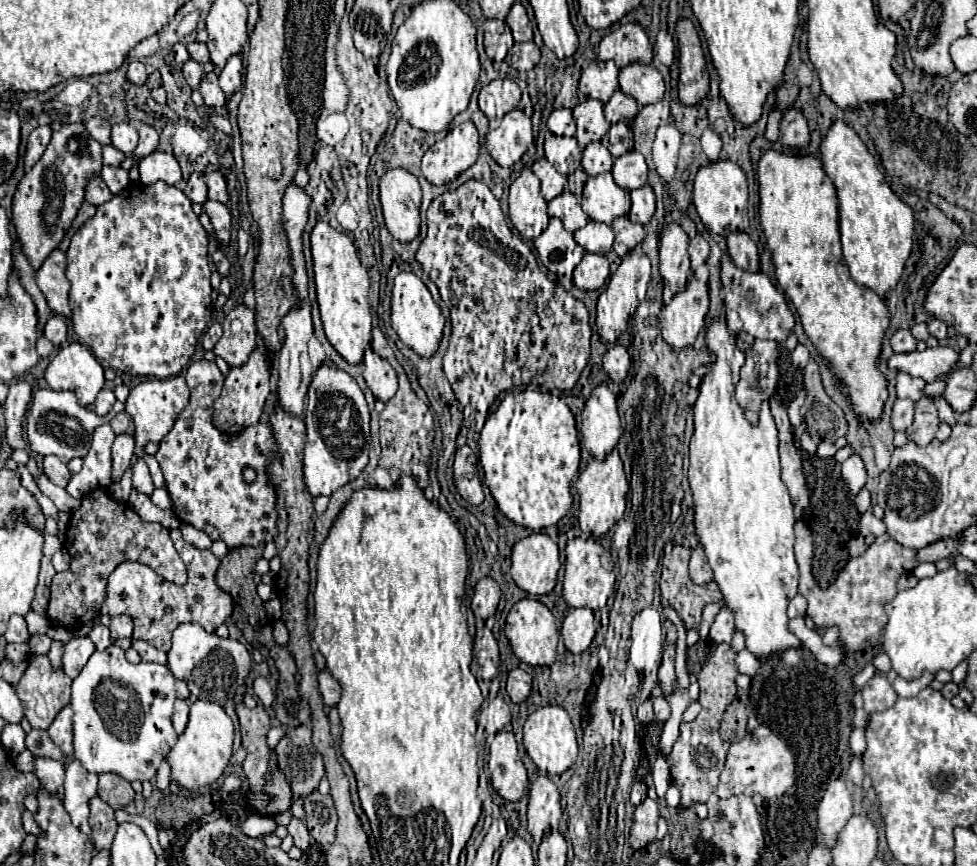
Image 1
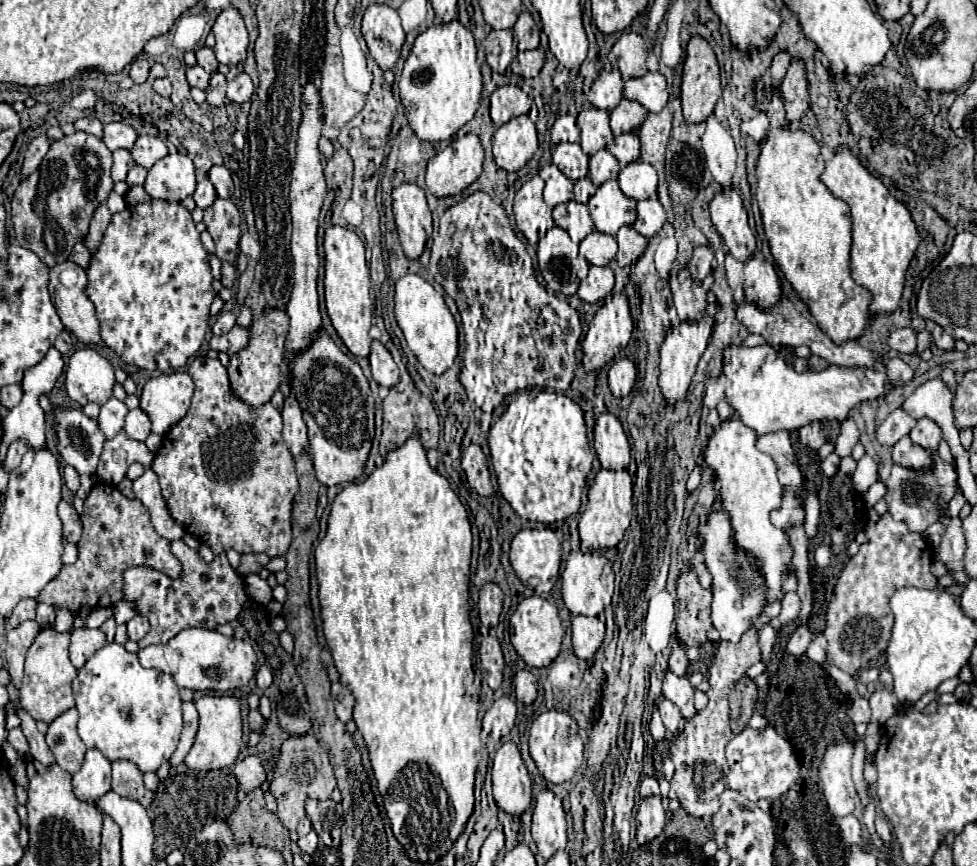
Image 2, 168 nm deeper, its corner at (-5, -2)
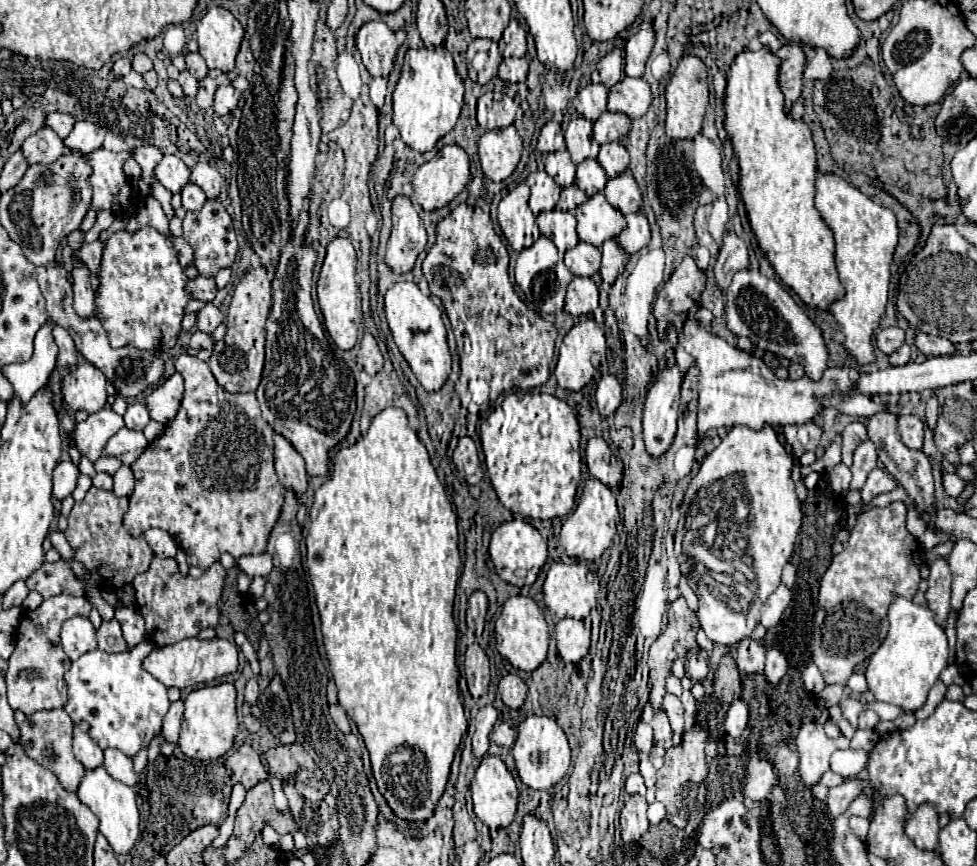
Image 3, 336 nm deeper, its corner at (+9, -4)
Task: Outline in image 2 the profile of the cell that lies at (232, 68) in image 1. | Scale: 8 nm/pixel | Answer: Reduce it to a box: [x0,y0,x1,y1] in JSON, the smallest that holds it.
[228,71,254,103]

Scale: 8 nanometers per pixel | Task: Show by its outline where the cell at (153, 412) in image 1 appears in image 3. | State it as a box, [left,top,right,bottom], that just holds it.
[146,373,184,423]

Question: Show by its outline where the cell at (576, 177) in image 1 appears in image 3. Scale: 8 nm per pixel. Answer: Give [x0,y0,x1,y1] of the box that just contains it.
[558,185,588,213]

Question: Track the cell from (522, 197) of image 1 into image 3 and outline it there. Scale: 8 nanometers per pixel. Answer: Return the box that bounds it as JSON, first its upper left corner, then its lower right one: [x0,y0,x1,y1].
[498,183,539,253]

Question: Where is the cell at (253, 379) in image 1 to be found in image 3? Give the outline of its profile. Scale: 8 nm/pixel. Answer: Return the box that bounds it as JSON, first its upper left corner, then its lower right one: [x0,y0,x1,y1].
[208,267,270,393]

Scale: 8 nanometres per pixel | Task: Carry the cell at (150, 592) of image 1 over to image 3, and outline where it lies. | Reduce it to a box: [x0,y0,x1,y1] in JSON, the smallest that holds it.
[132,557,226,647]

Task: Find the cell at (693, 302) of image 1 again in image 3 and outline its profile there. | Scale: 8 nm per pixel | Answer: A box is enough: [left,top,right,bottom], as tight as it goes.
[644,365,682,457]

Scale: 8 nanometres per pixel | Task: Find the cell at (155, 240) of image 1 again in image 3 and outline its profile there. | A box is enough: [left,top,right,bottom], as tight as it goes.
[96,227,188,353]

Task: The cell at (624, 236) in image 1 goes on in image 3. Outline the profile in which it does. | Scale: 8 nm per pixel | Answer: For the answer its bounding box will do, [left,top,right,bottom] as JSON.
[600,239,628,285]

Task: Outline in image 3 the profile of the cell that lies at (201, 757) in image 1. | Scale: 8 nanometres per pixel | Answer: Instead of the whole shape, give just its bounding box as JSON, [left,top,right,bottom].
[178,683,238,759]

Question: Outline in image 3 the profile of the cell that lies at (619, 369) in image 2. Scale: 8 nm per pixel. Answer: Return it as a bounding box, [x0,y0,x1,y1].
[596,375,622,419]

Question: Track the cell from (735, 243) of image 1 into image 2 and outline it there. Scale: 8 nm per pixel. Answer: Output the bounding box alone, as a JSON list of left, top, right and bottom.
[744,257,782,303]

